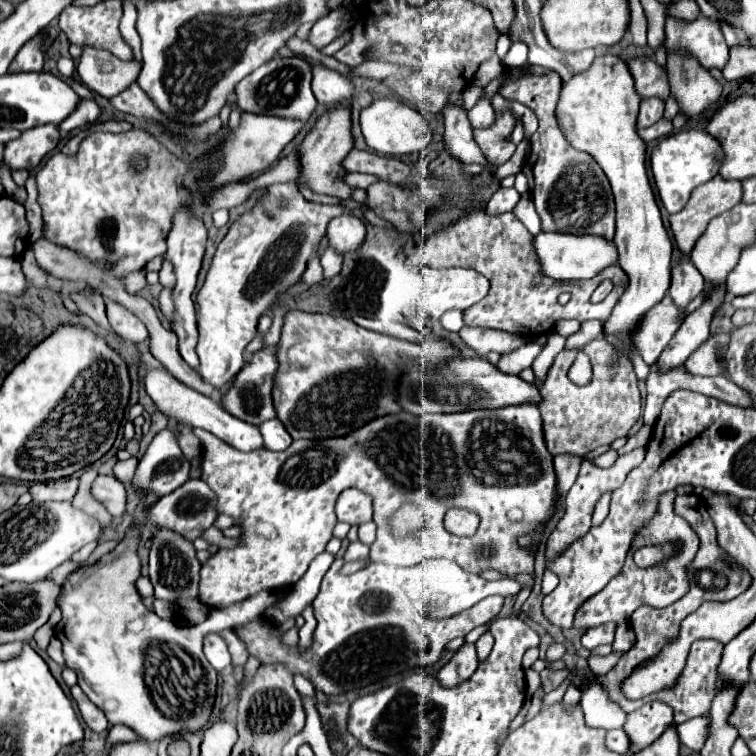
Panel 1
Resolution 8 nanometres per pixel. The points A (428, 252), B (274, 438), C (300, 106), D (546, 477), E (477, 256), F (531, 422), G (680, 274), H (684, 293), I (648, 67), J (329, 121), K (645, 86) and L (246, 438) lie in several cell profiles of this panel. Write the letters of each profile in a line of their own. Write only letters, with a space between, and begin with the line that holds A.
A E
B
C
D F
G H
I K
J
L

